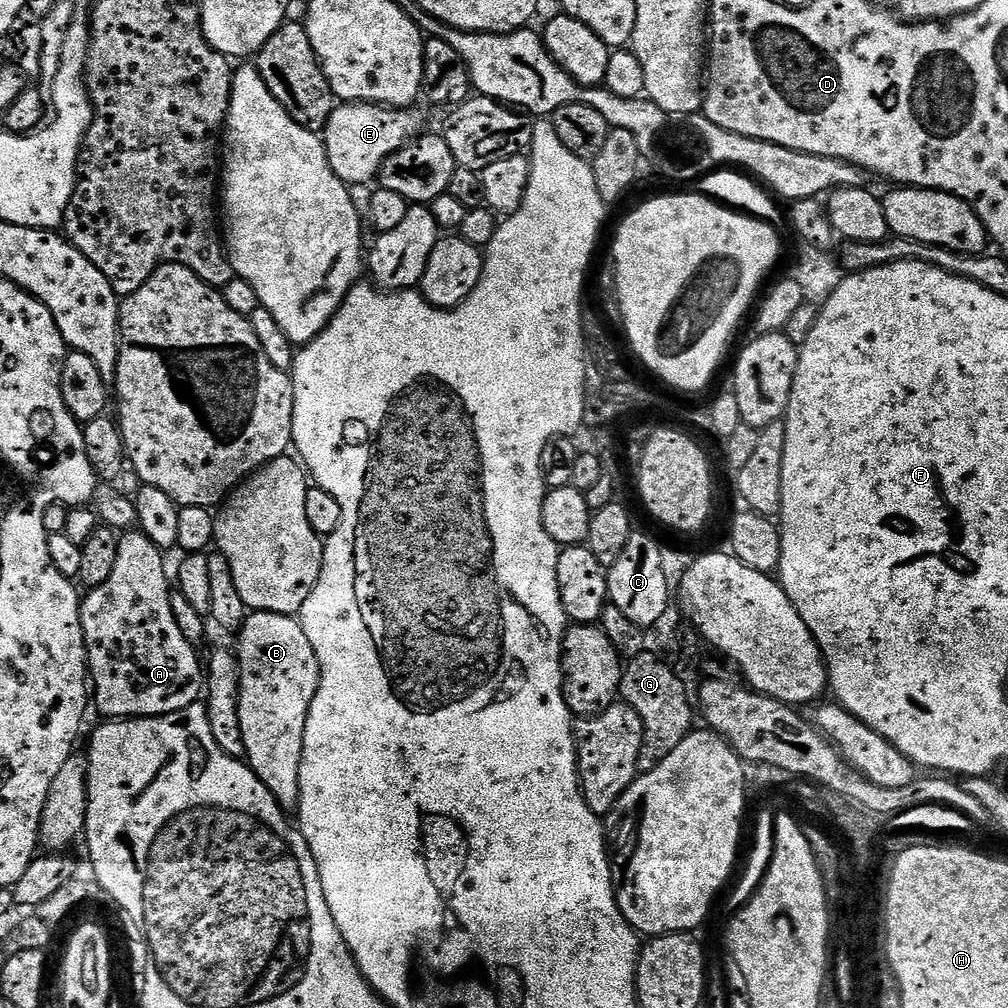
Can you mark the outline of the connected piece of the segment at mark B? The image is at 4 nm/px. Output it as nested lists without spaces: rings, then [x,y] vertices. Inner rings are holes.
[[[252,612],[239,629],[240,645],[236,648],[238,664],[238,703],[240,725],[244,739],[246,763],[270,794],[285,810],[295,809],[300,803],[300,767],[302,746],[306,734],[306,718],[318,687],[318,665],[308,645],[299,619],[273,612]]]

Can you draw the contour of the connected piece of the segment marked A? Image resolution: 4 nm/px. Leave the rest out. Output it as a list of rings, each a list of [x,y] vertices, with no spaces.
[[[139,530],[124,532],[118,542],[118,562],[114,562],[114,574],[102,582],[102,586],[87,589],[86,595],[80,602],[80,621],[82,622],[82,634],[84,635],[84,655],[86,657],[86,667],[90,677],[90,692],[94,697],[94,708],[101,712],[101,717],[115,718],[117,720],[131,720],[138,716],[165,716],[171,712],[176,712],[180,708],[185,708],[197,703],[200,697],[200,662],[196,658],[197,650],[194,644],[183,636],[174,618],[174,610],[170,610],[170,598],[173,589],[170,587],[170,572],[164,569],[165,553],[161,552],[146,534]]]

